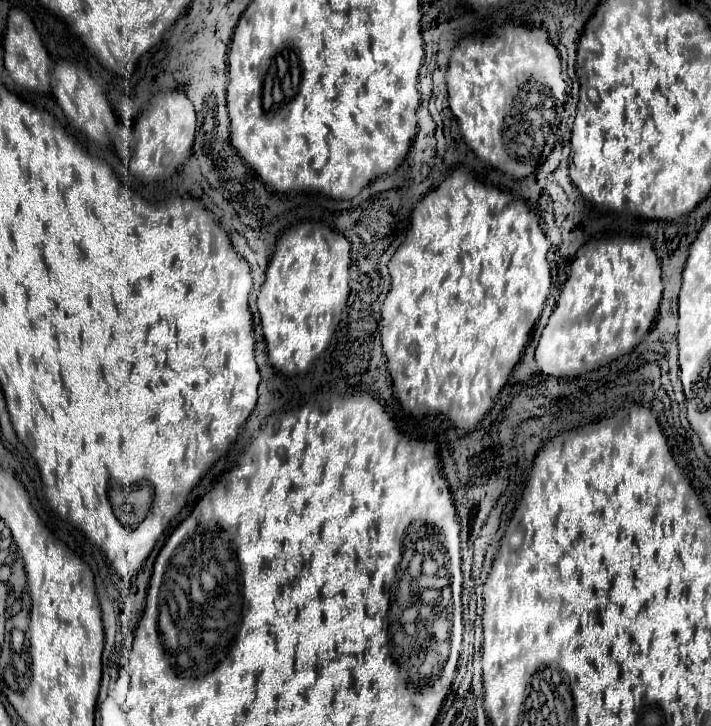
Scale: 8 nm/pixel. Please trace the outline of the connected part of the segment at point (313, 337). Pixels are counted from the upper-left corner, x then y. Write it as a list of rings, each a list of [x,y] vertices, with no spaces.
[[[306,221],[289,229],[275,247],[273,259],[267,267],[265,283],[261,285],[257,307],[261,313],[263,337],[267,343],[269,363],[281,373],[307,373],[317,357],[323,355],[327,345],[331,343],[335,329],[341,321],[341,313],[347,305],[349,297],[349,265],[351,265],[351,243],[341,235],[331,231],[320,221]]]

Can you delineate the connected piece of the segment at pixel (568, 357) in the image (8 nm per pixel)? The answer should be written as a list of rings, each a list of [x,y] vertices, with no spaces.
[[[621,234],[605,237],[603,241],[593,239],[585,243],[571,263],[569,279],[561,289],[555,311],[549,317],[549,323],[537,345],[535,361],[541,373],[551,377],[575,379],[631,353],[631,349],[635,349],[643,341],[643,335],[651,329],[657,317],[661,291],[661,263],[649,237]]]

